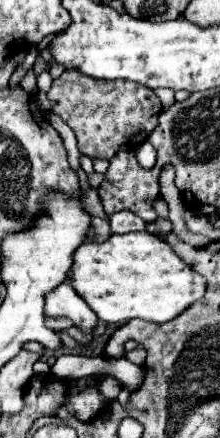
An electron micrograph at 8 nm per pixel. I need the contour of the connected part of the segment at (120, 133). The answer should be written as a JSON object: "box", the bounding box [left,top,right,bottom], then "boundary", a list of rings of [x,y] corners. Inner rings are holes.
{"box":[48,70,162,160],"boundary":[[[68,70],[52,82],[48,100],[52,102],[52,112],[74,130],[78,150],[90,158],[102,160],[110,160],[118,150],[136,150],[158,126],[158,116],[162,112],[160,98],[142,84],[130,80],[94,80]]]}

